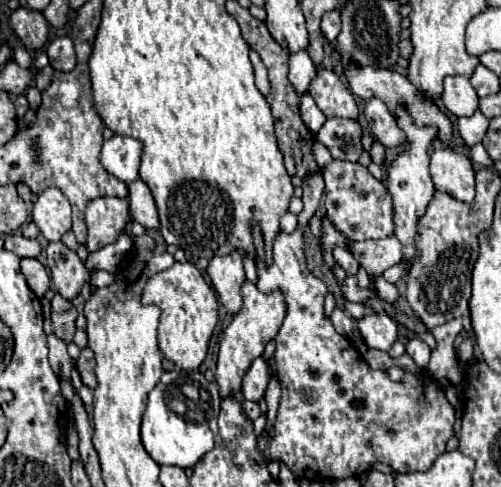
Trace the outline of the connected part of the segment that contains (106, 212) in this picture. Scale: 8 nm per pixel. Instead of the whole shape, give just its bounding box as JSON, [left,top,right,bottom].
[87,198,129,252]

